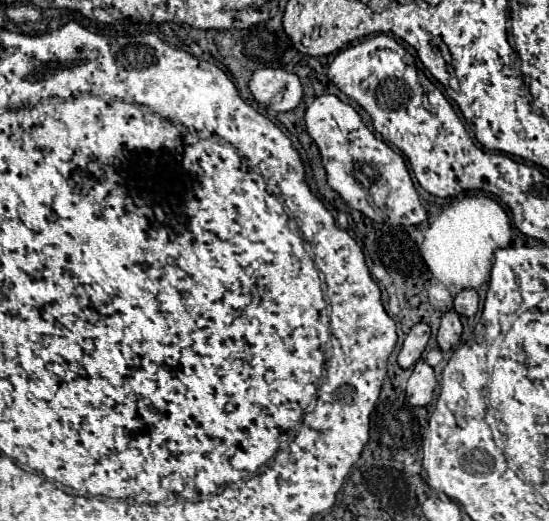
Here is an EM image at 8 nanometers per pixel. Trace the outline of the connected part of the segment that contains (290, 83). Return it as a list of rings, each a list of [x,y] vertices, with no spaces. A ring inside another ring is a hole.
[[[257,69],[249,81],[249,89],[259,103],[275,111],[293,111],[303,99],[303,87],[295,73],[285,69]]]

